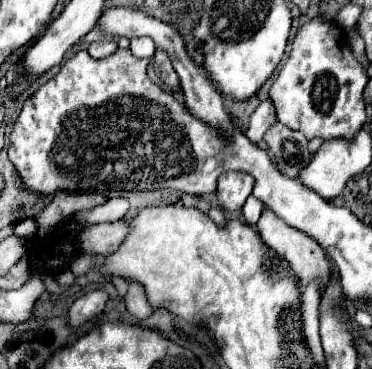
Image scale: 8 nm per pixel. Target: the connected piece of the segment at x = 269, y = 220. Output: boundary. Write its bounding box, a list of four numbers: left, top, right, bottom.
[257,209,329,291]

